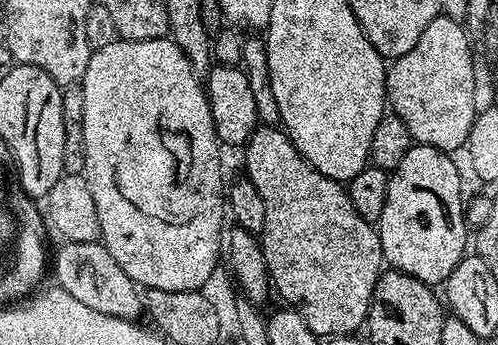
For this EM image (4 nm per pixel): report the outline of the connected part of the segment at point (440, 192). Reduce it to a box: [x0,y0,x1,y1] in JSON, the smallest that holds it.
[376,143,468,287]

